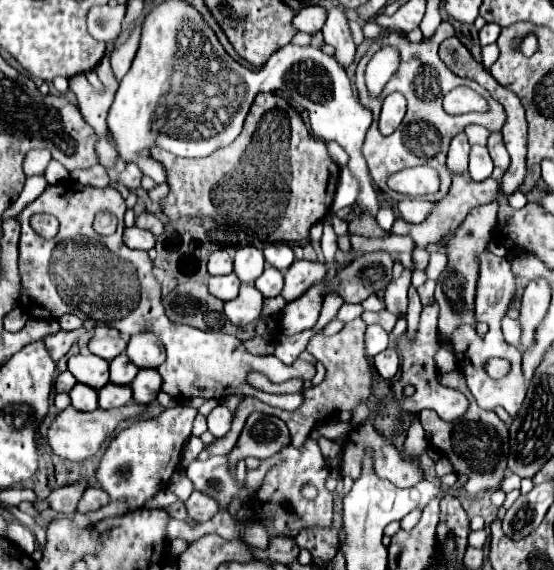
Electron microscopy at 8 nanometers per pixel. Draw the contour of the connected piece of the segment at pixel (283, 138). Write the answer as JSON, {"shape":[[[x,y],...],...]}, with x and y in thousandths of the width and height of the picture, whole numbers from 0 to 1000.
{"shape":[[[495,163],[462,167],[451,198],[440,212],[437,233],[412,258],[386,265],[368,279],[318,275],[289,258],[274,258],[271,272],[300,296],[300,321],[307,328],[307,339],[289,353],[289,363],[307,384],[383,381],[394,391],[430,395],[433,402],[444,402],[451,416],[469,419],[477,426],[542,423],[556,416],[560,398],[581,388],[596,370],[606,321],[614,311],[614,293],[592,272],[588,251],[563,240],[542,198],[523,188],[520,177]]]}

